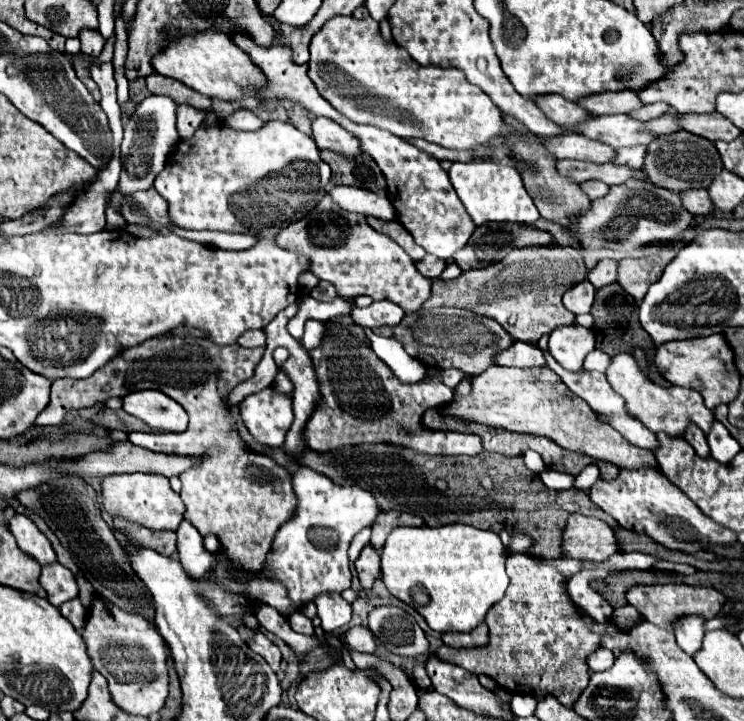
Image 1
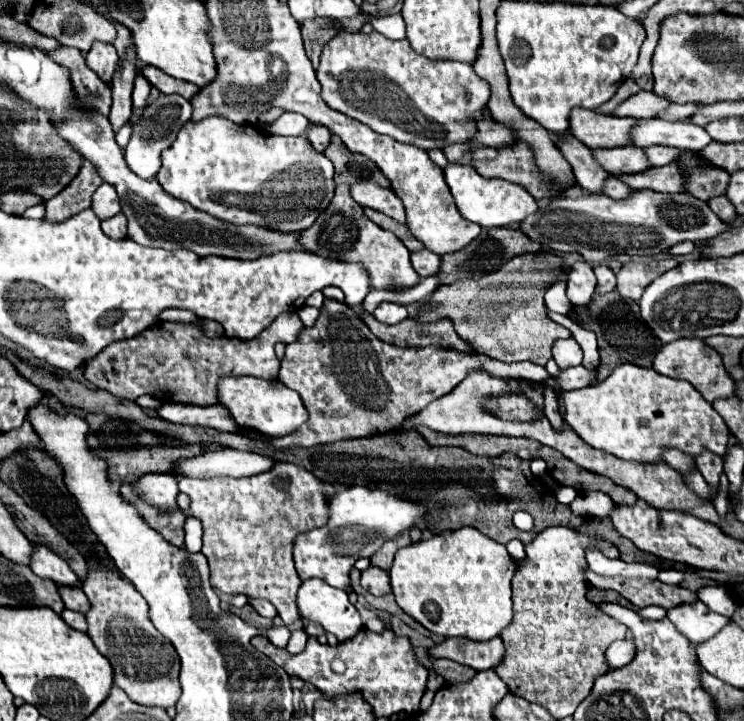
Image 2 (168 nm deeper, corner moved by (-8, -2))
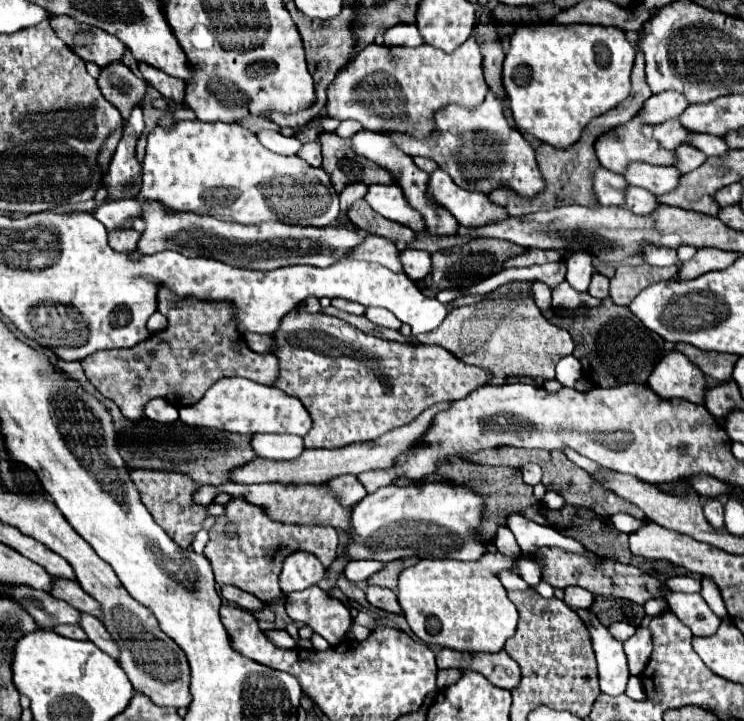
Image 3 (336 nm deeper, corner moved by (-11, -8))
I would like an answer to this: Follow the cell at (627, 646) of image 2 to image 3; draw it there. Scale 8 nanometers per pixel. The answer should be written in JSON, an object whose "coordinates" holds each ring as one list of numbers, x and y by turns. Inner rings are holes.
{"coordinates":[[640,627,628,641,624,641,624,653,628,657,630,675,640,675,652,653,652,637,646,627]]}

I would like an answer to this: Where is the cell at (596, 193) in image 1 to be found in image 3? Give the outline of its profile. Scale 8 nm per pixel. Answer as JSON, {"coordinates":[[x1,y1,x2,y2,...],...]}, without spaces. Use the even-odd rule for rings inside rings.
{"coordinates":[[628,187,626,189,626,203,624,207,628,207,632,213,636,215,648,215,656,209,658,201,656,201,656,195,646,191,646,189,640,189,640,187]]}

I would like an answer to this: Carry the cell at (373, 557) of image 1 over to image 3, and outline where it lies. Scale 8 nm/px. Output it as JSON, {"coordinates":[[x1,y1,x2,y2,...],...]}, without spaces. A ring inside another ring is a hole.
{"coordinates":[[370,585,366,589,366,599,370,601,370,605,390,611,390,613,400,613,400,605,396,599,396,593,392,589,384,589,384,587,374,587]]}

